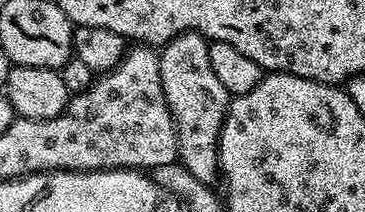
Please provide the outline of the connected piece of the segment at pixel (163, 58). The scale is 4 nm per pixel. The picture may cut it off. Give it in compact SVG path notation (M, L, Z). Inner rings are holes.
M197 33L177 35L158 51L158 60L164 97L168 101L168 109L172 113L172 121L178 134L180 163L197 181L210 185L220 175L218 138L232 96L224 89L224 85L220 85L216 73L212 73L212 60L208 57L209 48L210 43Z

